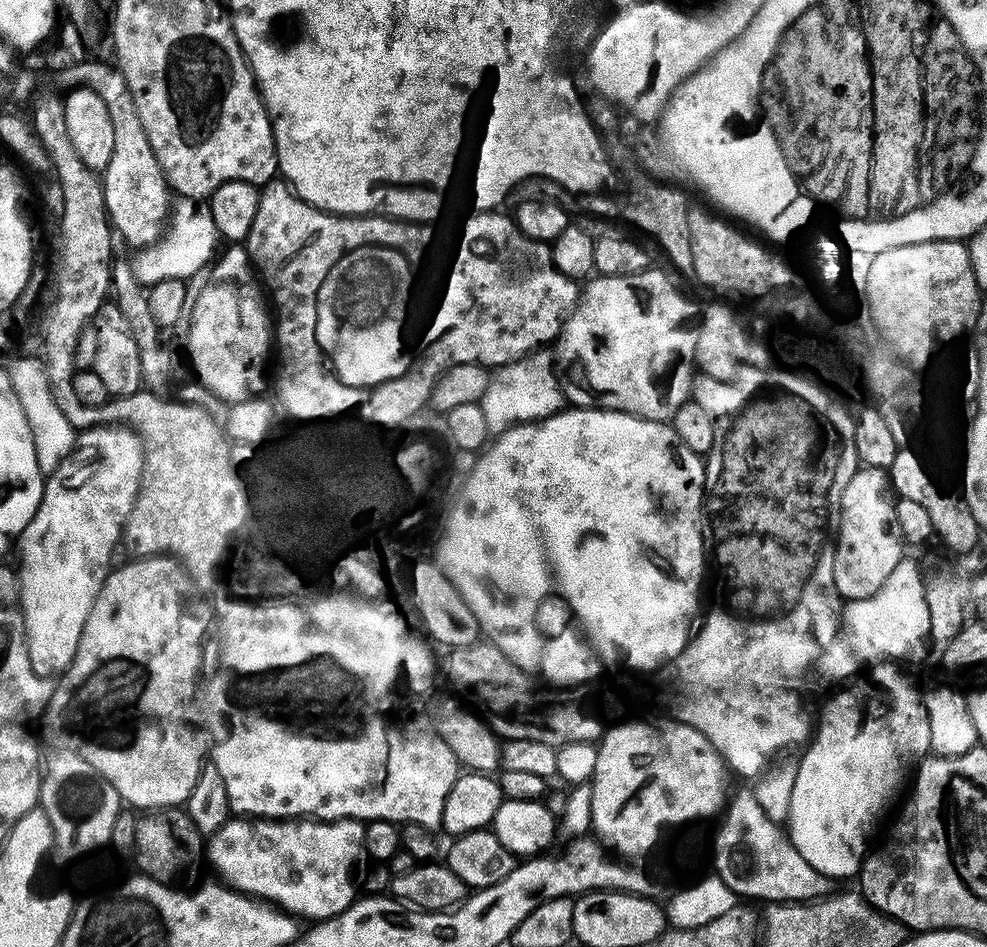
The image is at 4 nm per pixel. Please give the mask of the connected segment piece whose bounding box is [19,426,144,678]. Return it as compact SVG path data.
M99 426L81 431L76 438L75 446L70 455L64 459L52 473L49 473L45 481L43 496L40 499L38 510L34 518L27 524L20 536L22 542L22 566L20 565L20 610L24 612L22 621L25 632L28 635L28 653L34 670L40 676L55 677L55 672L71 669L72 660L76 657L76 644L81 640L81 632L84 629L86 618L93 608L100 593L101 586L110 571L113 550L118 546L129 514L132 512L133 503L140 490L141 474L144 471L144 454L139 436L124 426L120 428L99 428Z

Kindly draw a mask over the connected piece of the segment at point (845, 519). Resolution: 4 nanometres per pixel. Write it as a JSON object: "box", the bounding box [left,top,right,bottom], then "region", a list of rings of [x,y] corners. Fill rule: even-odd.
{"box":[834,466,906,601],"region":[[[864,466],[850,478],[842,494],[840,529],[834,554],[834,586],[841,601],[870,598],[882,582],[894,574],[894,566],[905,559],[906,541],[899,528],[897,501],[887,471]]]}

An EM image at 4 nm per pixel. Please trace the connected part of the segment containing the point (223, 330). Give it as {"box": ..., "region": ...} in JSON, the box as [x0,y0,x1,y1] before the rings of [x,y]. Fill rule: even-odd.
{"box":[188,246,274,402],"region":[[[240,246],[230,248],[216,268],[217,278],[224,281],[202,289],[200,297],[197,300],[195,297],[191,305],[188,352],[200,375],[199,383],[220,400],[235,402],[263,393],[260,391],[264,388],[264,367],[268,364],[268,351],[274,348],[274,320],[265,293],[255,279],[245,282],[241,300],[239,290],[228,281],[242,279],[244,271],[250,268],[247,251]]]}

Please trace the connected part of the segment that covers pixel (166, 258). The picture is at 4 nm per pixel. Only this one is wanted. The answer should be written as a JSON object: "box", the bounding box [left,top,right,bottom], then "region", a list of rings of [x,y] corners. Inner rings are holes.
{"box":[133,199,220,288],"region":[[[177,199],[162,238],[133,255],[133,272],[139,283],[148,288],[167,277],[189,279],[188,276],[198,273],[209,262],[217,242],[220,242],[220,235],[209,209],[195,199]]]}

